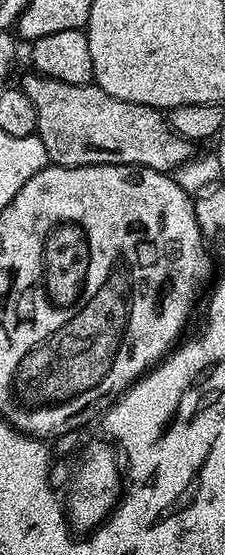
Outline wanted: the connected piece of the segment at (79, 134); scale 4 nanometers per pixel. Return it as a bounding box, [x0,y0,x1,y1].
[19,73,195,173]

